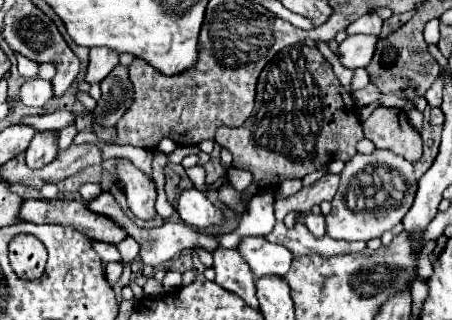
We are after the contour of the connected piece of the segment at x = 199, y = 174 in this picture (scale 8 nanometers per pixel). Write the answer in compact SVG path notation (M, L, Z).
M202 166L189 167L185 169L187 177L195 183L195 187L199 190L203 190L205 187L205 169Z

